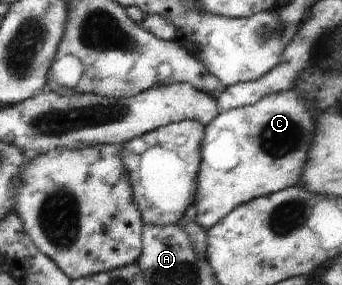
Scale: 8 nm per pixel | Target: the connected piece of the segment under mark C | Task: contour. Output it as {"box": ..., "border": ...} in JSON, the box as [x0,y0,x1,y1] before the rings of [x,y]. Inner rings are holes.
{"box":[193,88,318,230],"border":[[[298,88],[264,96],[251,106],[219,113],[204,130],[200,170],[197,176],[198,188],[196,188],[196,200],[193,202],[198,211],[196,224],[210,230],[234,208],[250,200],[299,185],[318,118],[313,99],[308,94],[300,92]]]}

